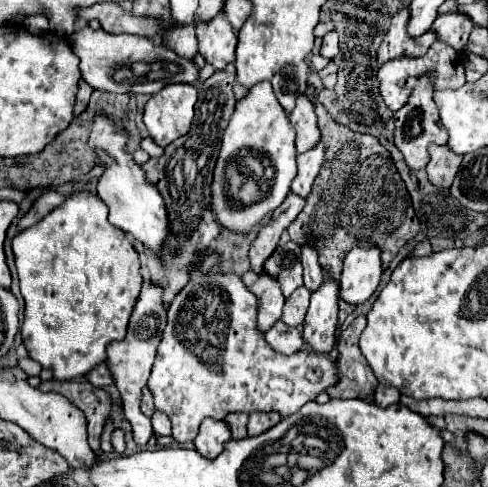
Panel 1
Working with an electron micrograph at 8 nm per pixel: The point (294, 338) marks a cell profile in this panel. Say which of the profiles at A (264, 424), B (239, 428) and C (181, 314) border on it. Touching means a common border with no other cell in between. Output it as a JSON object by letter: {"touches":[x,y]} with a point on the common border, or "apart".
{"A":"apart","B":"apart","C":{"touches":[276,350]}}

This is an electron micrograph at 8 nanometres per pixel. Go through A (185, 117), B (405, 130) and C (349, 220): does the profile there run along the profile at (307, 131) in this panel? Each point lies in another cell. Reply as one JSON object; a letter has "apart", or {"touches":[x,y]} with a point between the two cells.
{"A":"apart","B":"apart","C":{"touches":[317,119]}}

